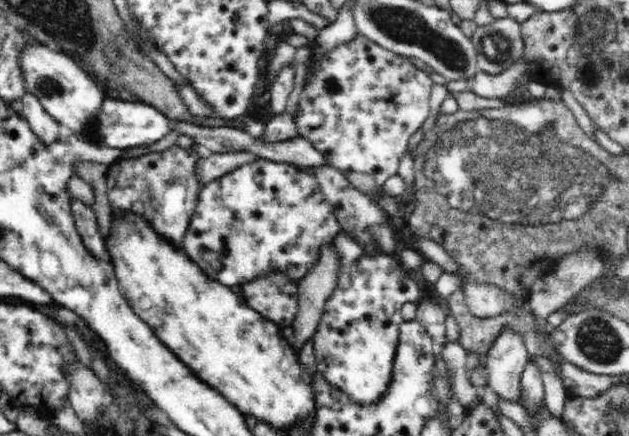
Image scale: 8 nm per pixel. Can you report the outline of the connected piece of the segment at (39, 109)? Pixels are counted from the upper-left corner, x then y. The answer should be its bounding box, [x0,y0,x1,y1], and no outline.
[21,93,59,143]

